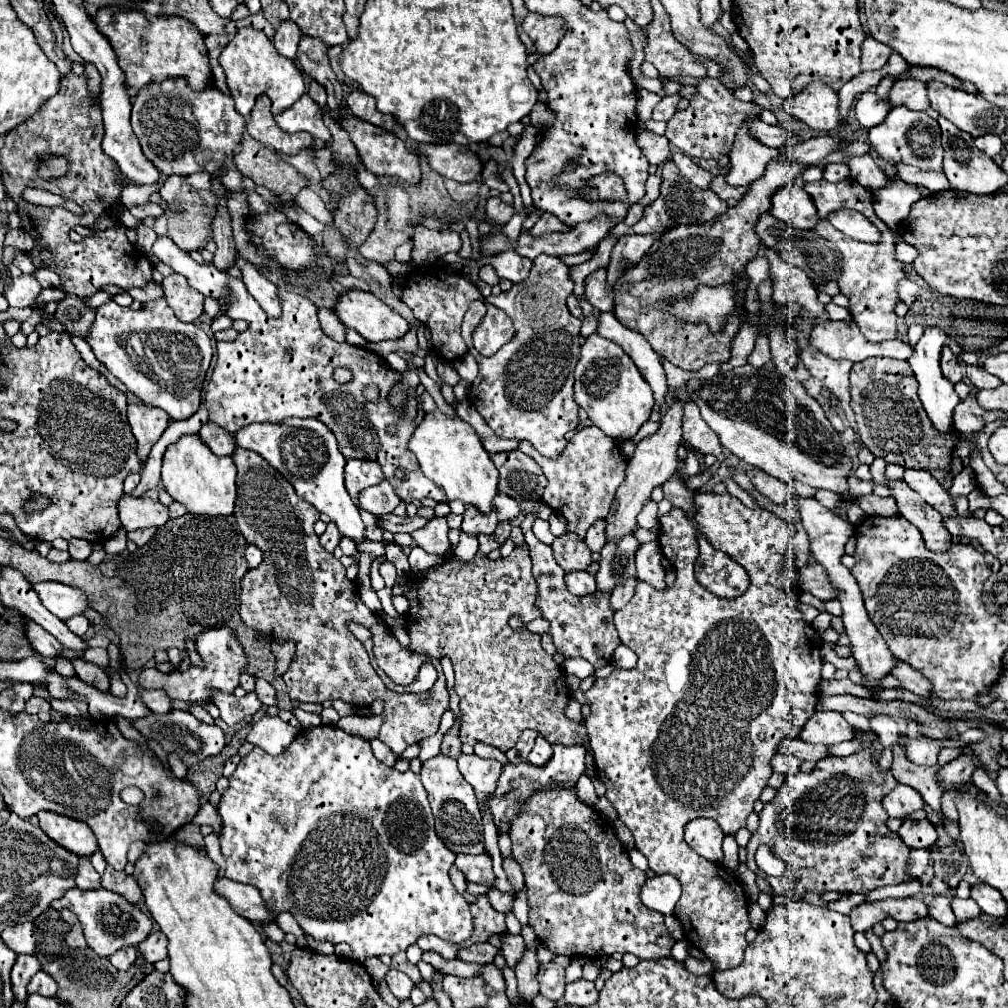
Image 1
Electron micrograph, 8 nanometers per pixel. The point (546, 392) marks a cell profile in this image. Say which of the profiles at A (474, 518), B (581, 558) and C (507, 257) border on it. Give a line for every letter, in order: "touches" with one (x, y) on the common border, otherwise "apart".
A: apart
B: apart
C: touches (528, 274)

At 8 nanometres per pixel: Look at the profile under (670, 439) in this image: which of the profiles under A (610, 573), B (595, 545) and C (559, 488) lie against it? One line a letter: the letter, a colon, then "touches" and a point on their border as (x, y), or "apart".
A: touches (621, 537)
B: touches (604, 530)
C: touches (617, 488)

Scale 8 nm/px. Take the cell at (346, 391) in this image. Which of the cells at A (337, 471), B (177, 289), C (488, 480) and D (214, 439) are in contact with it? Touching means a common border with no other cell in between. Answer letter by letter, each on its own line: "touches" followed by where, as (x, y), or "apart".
A: touches (301, 417)
B: touches (189, 283)
C: touches (420, 466)
D: touches (221, 426)

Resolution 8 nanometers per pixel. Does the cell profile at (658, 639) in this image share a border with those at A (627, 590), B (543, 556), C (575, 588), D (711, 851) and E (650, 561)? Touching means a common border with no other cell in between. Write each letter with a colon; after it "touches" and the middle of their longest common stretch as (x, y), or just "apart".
A: touches (630, 598)
B: touches (615, 627)
C: apart
D: touches (695, 850)
E: touches (652, 586)

